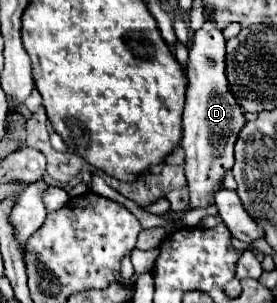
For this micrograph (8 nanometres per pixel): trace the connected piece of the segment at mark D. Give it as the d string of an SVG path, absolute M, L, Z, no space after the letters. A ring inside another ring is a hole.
M204 22L204 26L194 34L192 44L188 48L188 92L186 92L186 106L182 114L182 150L186 154L184 162L184 174L190 190L190 206L192 208L204 208L214 204L214 194L220 190L222 180L228 170L234 166L234 144L236 138L246 124L244 110L238 104L236 96L230 92L228 78L226 78L226 40L220 30L214 30L214 22Z

